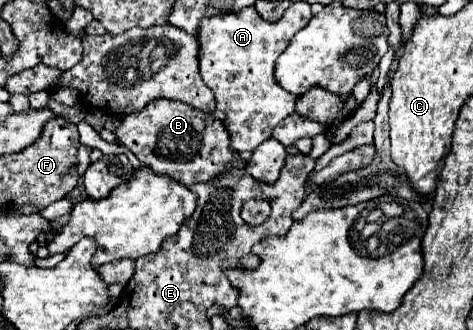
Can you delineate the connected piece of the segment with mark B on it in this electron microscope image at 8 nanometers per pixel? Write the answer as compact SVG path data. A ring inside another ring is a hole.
M151 101L149 105L145 105L141 113L121 119L121 125L115 129L115 141L117 145L123 145L129 151L133 151L135 157L143 165L147 165L153 173L167 175L185 187L193 183L213 181L219 173L229 171L233 165L235 167L247 165L247 161L243 161L237 153L229 153L229 135L225 133L225 127L221 125L221 121L217 121L213 115L199 113L191 105L185 105L181 101Z

